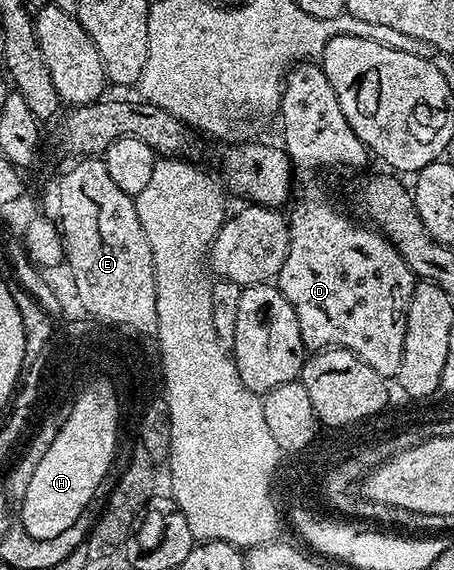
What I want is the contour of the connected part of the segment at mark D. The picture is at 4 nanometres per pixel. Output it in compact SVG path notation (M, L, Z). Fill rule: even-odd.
M322 188L305 189L296 208L290 211L288 232L292 240L278 276L278 286L298 317L302 341L309 352L323 351L325 347L344 347L360 356L366 365L370 365L370 369L374 369L374 373L388 381L391 375L392 378L399 376L402 365L406 313L412 296L414 276L389 239L341 211L332 207Z

